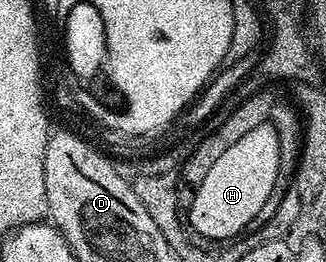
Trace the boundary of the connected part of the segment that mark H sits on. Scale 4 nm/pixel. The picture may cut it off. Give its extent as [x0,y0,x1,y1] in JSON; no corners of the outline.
[185,121,279,240]

